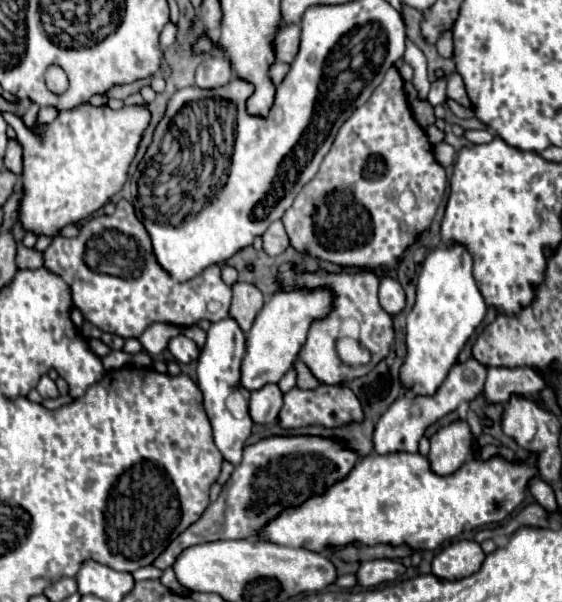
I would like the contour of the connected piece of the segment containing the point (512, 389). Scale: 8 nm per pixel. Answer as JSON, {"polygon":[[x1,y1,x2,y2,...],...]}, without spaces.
{"polygon":[[488,368,482,396,488,404,506,404,512,396,530,398,542,388,544,376,530,368]]}

